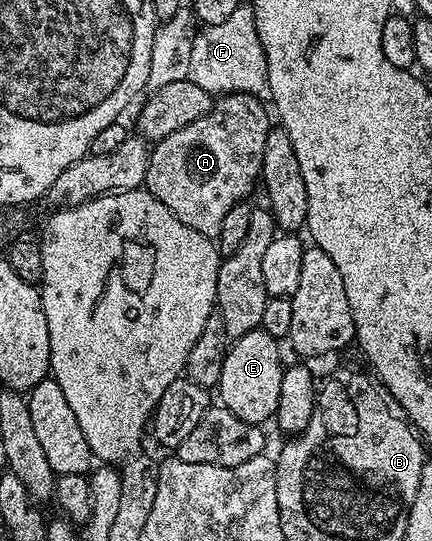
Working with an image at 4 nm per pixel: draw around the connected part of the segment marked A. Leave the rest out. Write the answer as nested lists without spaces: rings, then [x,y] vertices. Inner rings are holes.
[[[225,94],[217,97],[213,101],[212,111],[206,116],[202,116],[182,128],[178,128],[178,132],[170,132],[170,136],[166,136],[161,142],[155,143],[151,147],[146,176],[144,177],[144,186],[155,198],[162,200],[162,204],[166,204],[166,208],[170,208],[170,212],[174,212],[174,216],[178,216],[178,220],[182,220],[182,224],[190,224],[190,228],[194,228],[194,232],[202,232],[213,240],[219,239],[220,229],[222,228],[222,216],[226,216],[226,212],[230,212],[230,208],[234,208],[234,204],[245,201],[249,197],[247,194],[255,186],[257,189],[258,183],[260,182],[260,169],[262,168],[262,152],[266,148],[266,136],[270,129],[268,114],[264,111],[264,105],[265,103],[261,99],[250,96],[249,94]]]

